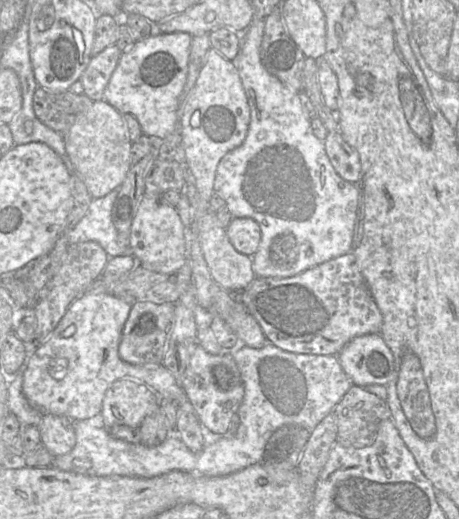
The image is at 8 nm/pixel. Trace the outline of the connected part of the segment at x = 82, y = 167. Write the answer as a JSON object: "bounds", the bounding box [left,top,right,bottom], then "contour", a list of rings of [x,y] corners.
{"bounds":[61,100,131,198],"contour":[[[105,100],[93,101],[90,108],[78,115],[73,125],[61,134],[77,177],[92,198],[100,198],[123,183],[131,167],[131,146],[123,114]]]}

